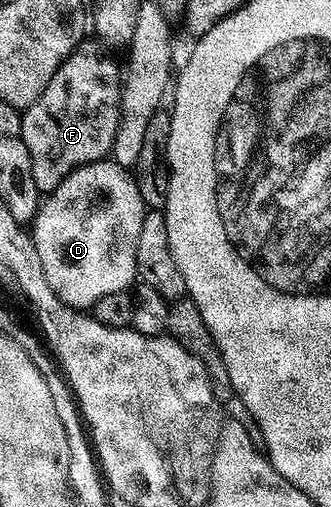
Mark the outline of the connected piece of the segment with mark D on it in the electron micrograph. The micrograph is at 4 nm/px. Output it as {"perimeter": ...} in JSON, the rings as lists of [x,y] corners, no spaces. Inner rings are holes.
{"perimeter":[[[113,160],[80,166],[41,201],[30,233],[50,288],[67,306],[87,311],[102,296],[125,292],[137,281],[138,232],[145,213],[133,171]]]}

